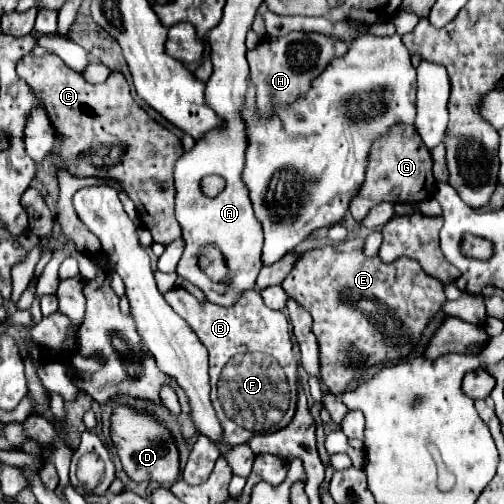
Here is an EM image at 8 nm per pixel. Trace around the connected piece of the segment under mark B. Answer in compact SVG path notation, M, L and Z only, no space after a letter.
M174 287L170 289L166 295L168 305L192 327L192 331L198 335L198 339L202 341L202 345L208 349L210 353L210 401L216 409L216 383L220 379L220 373L224 369L224 365L238 353L246 353L246 351L260 351L266 355L272 355L276 361L280 361L286 377L288 377L288 385L290 385L290 405L288 413L284 417L284 421L280 423L286 425L292 415L294 415L294 407L296 407L296 379L298 379L298 361L292 353L292 341L290 341L290 333L288 333L288 319L282 315L282 311L274 311L268 309L260 297L258 291L244 291L240 295L240 301L236 301L236 305L232 307L220 307L214 303L200 303L196 297L192 297L188 291Z

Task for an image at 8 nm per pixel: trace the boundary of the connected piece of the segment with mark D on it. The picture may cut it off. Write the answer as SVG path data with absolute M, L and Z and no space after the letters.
M116 405L110 415L110 437L112 445L122 461L122 467L126 475L134 483L150 483L156 481L158 485L172 485L180 475L180 455L176 447L176 439L166 429L166 425L146 411L128 407L128 405Z

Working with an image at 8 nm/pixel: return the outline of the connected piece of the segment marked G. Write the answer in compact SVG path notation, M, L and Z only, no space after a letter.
M396 123L390 127L388 135L378 137L372 141L372 149L368 155L368 169L364 185L360 187L360 193L352 197L350 213L356 221L362 221L366 213L382 203L420 203L422 199L432 199L436 193L436 181L432 177L432 157L426 145L420 141L420 135L416 133L414 125Z

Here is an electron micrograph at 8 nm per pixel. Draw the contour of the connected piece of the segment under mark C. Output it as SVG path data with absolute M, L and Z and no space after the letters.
M26 55L16 65L18 75L44 99L46 113L62 135L66 135L66 141L62 147L54 147L54 153L50 155L54 165L64 163L74 175L82 177L100 177L100 179L112 179L116 181L122 191L130 195L130 199L136 203L136 209L140 213L142 225L152 233L156 243L172 243L180 237L180 225L174 217L174 179L172 169L176 159L182 155L182 143L180 139L162 127L158 121L154 121L134 99L130 93L130 87L122 73L110 73L110 77L100 83L92 85L88 83L80 73L70 69L58 55Z

